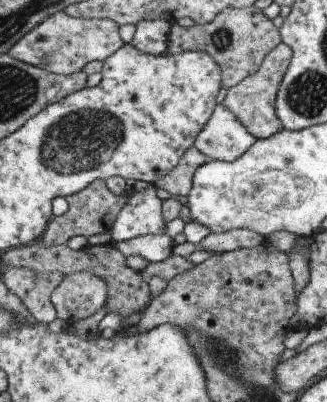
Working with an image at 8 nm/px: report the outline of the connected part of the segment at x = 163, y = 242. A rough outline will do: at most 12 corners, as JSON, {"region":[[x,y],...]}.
{"region":[[144,235],[108,244],[125,258],[137,255],[148,263],[170,256],[172,238]]}

